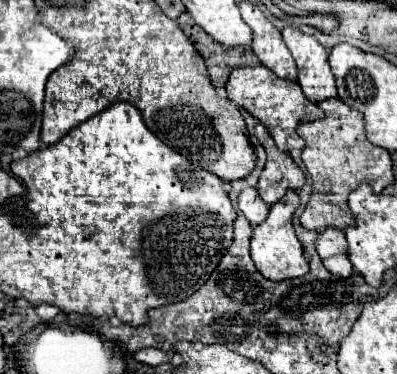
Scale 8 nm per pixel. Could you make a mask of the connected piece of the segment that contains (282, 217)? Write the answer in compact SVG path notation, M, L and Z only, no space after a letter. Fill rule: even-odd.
M288 190L284 194L284 198L280 198L274 206L270 206L270 214L268 218L254 228L252 234L252 242L250 242L250 256L256 264L256 268L260 270L260 274L268 280L280 282L286 278L296 278L296 276L304 276L308 272L308 262L304 260L304 252L302 246L294 234L294 226L292 226L292 214L298 208L300 200L298 194L294 190Z

